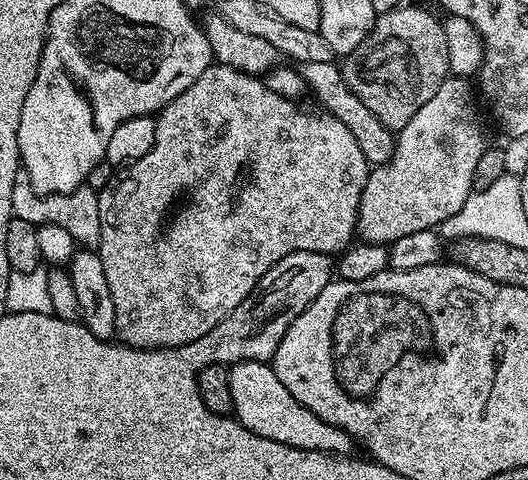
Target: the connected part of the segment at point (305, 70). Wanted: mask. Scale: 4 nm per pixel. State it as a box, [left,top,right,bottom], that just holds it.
[300,60,395,165]

